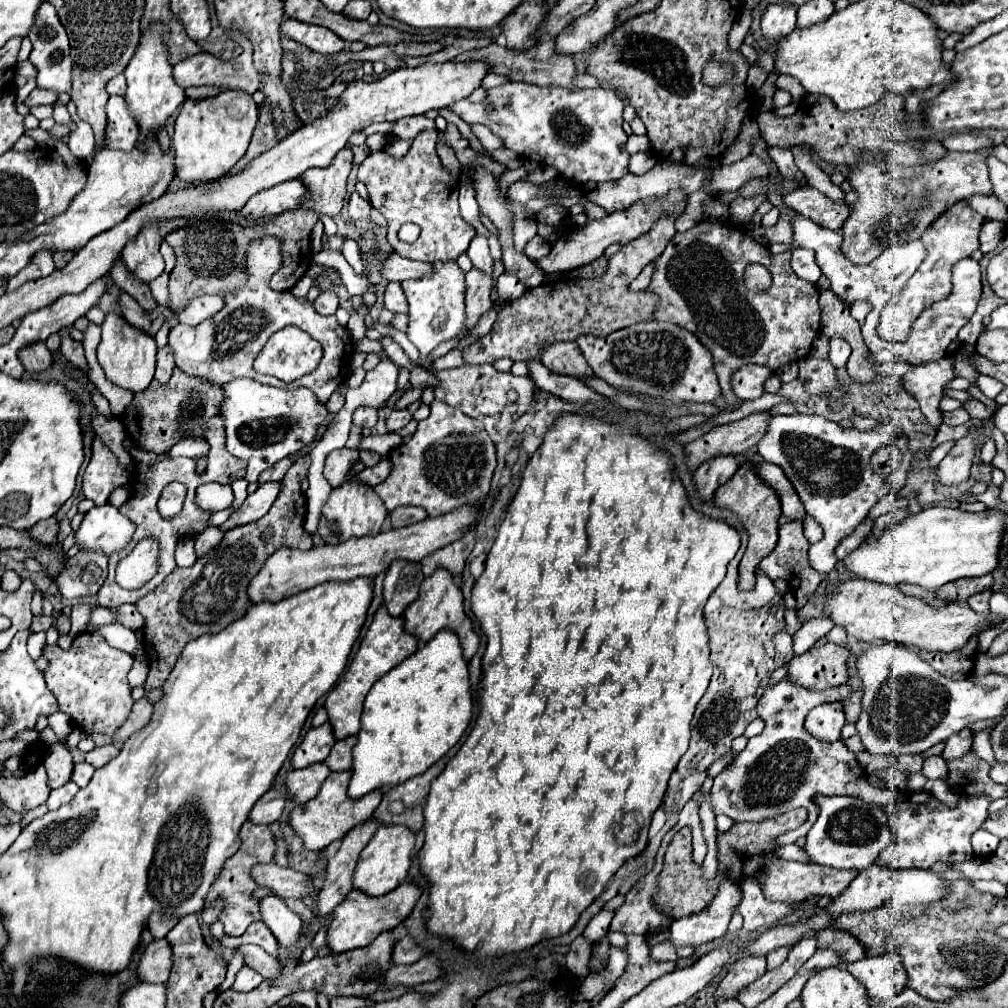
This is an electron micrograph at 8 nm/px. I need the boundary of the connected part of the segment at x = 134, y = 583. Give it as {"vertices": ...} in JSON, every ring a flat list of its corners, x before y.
{"vertices":[[146,538,138,542,138,546,128,554,116,570,116,582,118,578,128,578,130,582,120,582,122,588,136,590,144,586,154,574,156,574,156,556,158,556,158,544,152,538]]}

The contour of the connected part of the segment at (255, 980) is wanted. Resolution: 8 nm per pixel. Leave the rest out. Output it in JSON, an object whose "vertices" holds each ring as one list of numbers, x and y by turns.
{"vertices":[[242,966,240,968,240,972,236,974,236,982,234,982,234,992,250,992,250,990,254,990,256,986,260,986,260,982,262,982,264,978,258,974,258,972,254,972,252,968,246,968,246,966]]}

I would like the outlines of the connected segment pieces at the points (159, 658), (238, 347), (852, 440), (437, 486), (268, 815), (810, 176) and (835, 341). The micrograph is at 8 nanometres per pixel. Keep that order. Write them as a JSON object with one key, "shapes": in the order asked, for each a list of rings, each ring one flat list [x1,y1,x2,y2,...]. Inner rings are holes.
{"shapes":[[[304,458,304,460,294,462,288,468,286,476,282,478,280,494,278,494,278,498,274,500,272,508,268,510,268,514,264,518,228,530,224,534,222,542,218,544,218,548,212,548,212,552,198,558,196,564,190,566,190,568,176,568,172,574,168,574,164,578,164,582,154,592,146,594,144,600,140,600,140,604,136,604,138,612,144,616,144,650,146,650,148,666,150,666,150,672,148,672,148,678,146,678,146,690,160,688,164,684,164,680,172,672,182,648,188,642,192,642,192,640,196,640,198,636,204,636,204,634,218,634,228,624,232,624,234,620,238,620,246,614,246,610,252,606,252,602,246,596,248,582,258,574,258,570,264,566,268,556,272,556,282,546,300,548,300,550,310,550,312,548,312,536,304,530,306,496,300,490,300,482,306,478,308,464,310,462]],[[262,236,254,240,254,244,248,246,246,250,246,284,224,296,224,308,216,312,216,316,204,320,198,326,184,326,178,324,176,328,170,330,168,336,168,346,174,352,176,366,186,372,188,376,196,376,202,380,208,380,212,384,226,384,234,378,246,376,254,378,262,384,276,386,282,390,292,390,292,388,310,388,316,398,320,398,322,404,328,402,330,394,338,390,348,374,350,374,350,356,352,356,352,338,346,326,340,326,336,322,336,316,320,316,314,306,306,298,298,298,292,292,272,292,268,282,274,276,274,272,280,270,282,266,282,252,280,252,280,238,274,236],[284,326,298,326,304,332,308,332,314,340,318,340,324,348,324,356,320,366,296,380,296,382,282,382,274,376,260,376,254,372,252,364,262,350,262,346,268,342,268,338,278,332]],[[792,414,792,416,774,416,772,424,768,424,768,432,758,440,756,450,758,454,772,464,778,464,786,478,792,482,794,490,798,492,804,510,822,526,824,530,824,538,816,544,810,546,810,564,814,570,828,574,830,570,834,570,834,566,838,564,836,560,836,546,854,532,854,528,868,516,870,508,886,498,892,490,900,488,902,482,898,480,898,484,894,484,890,480,890,476,876,476,870,468,870,456,884,444,896,444,900,446,904,452,906,448,906,434,900,430,900,426,892,424,892,422,880,422,878,426,874,426,868,432,860,432,856,428,842,428,836,422,830,422,822,416,804,416,804,414]],[[434,400,430,404,430,416,418,422,418,430,408,444,390,452,390,460,394,464,392,474,374,488,386,510,392,512,398,506,422,506,428,516,442,516,470,500,484,500,496,468,496,450,490,436,476,420]],[[272,788,270,792,266,792,250,810,248,820,252,824,272,824,282,816,284,810,284,802,286,802,286,794,284,790]],[[800,144,800,146,792,146,790,152,792,152,792,156,794,156,796,166,805,175,811,187,819,190,837,203,842,204,845,202,844,192,812,161,810,152,804,152,804,146,802,146,802,144]],[[830,338,830,350,828,350,828,360,836,366,836,368,844,368,846,362,850,358,850,346,848,342,840,340,840,338]]]}

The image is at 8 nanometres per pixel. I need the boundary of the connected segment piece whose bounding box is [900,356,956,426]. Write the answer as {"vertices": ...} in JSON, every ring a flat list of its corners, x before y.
{"vertices":[[946,356,934,364,914,364,910,372,900,376,900,388,918,402,922,414,932,426,942,424,938,402,942,400,944,384,956,378,954,360,956,356]]}

